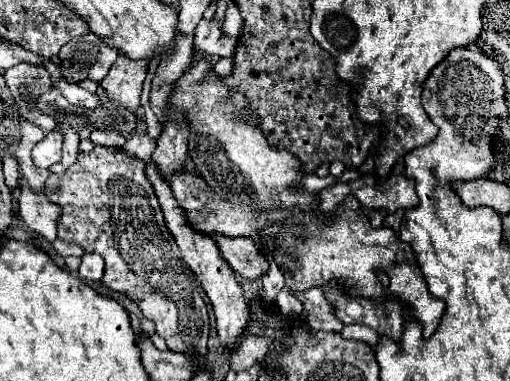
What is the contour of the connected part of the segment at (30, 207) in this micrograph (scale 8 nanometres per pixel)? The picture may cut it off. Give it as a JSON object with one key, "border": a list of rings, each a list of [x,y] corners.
{"border":[[[18,181],[22,187],[20,195],[20,217],[22,221],[36,233],[40,233],[46,241],[56,239],[56,221],[60,221],[60,207],[52,205],[48,197],[44,197],[42,191],[34,191],[22,181]]]}

